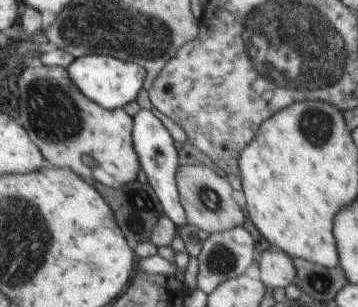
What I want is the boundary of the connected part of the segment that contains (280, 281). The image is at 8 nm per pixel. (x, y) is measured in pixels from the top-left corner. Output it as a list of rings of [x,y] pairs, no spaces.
[[[270,247],[257,255],[260,268],[260,280],[266,287],[286,288],[295,283],[297,270],[293,258],[278,247]]]

